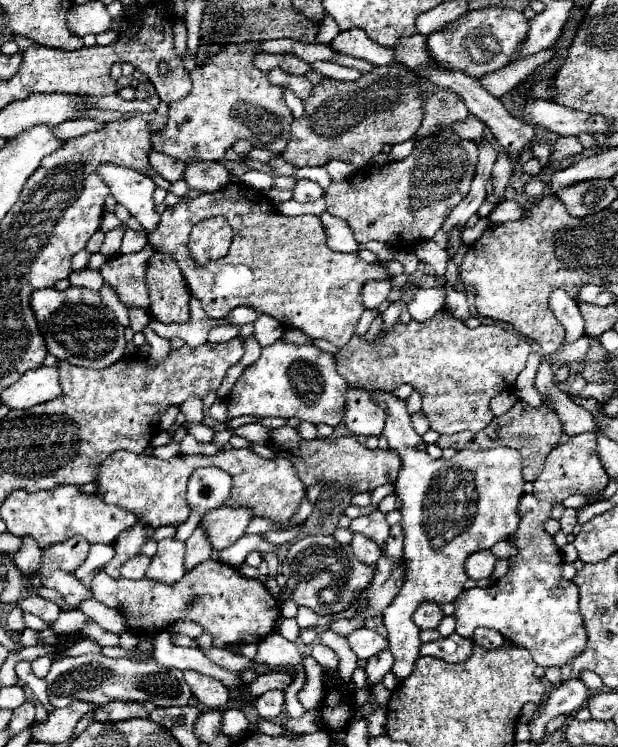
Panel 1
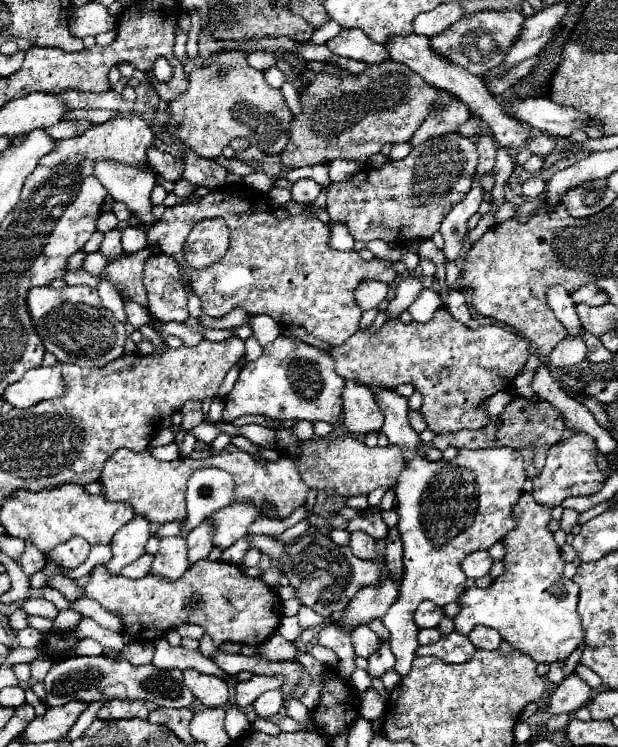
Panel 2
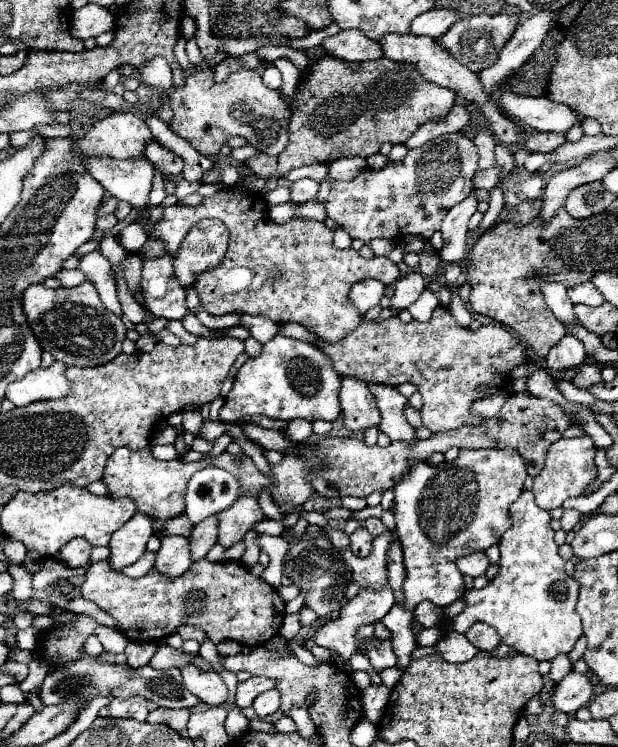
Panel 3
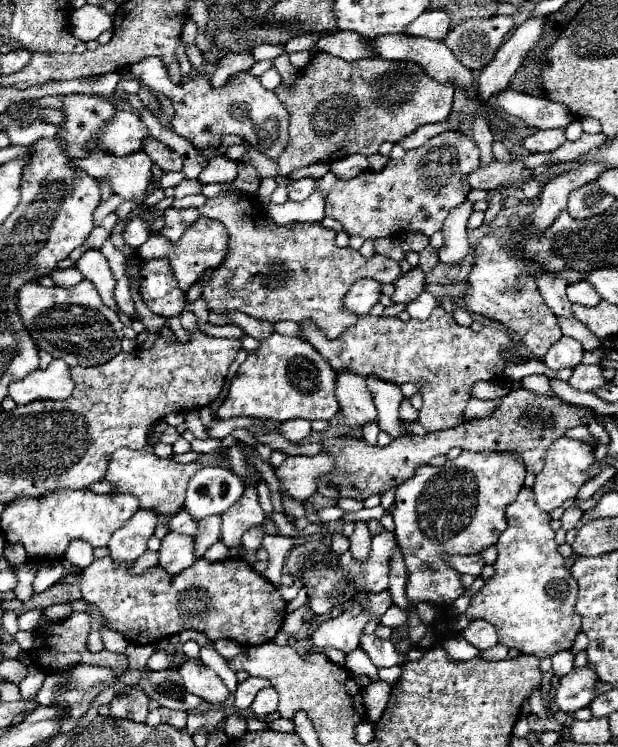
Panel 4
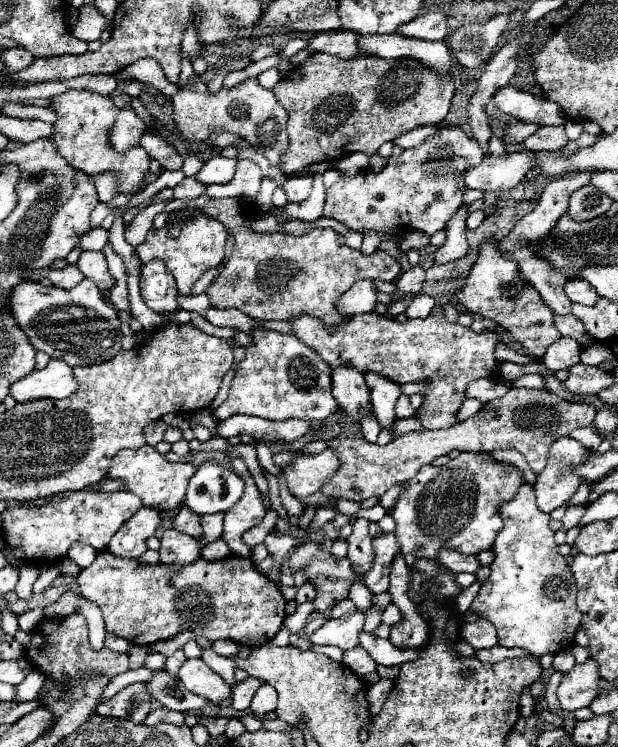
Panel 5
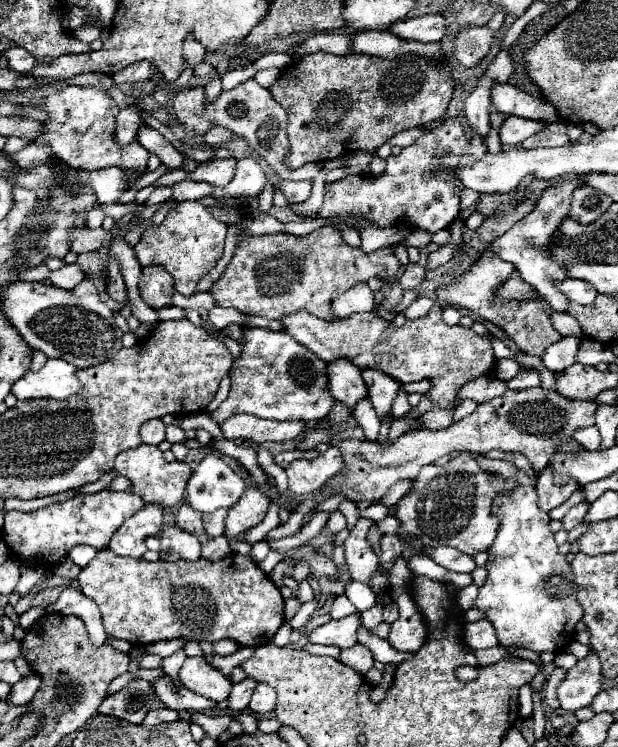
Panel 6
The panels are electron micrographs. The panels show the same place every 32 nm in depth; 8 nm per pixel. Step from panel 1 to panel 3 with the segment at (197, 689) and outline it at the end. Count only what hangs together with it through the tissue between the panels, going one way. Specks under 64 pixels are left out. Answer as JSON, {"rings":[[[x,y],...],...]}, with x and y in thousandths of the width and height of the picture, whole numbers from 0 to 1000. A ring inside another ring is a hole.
{"rings":[[[317,892],[294,894],[301,921],[337,945],[356,945],[369,934],[369,921],[350,900],[327,900]]]}

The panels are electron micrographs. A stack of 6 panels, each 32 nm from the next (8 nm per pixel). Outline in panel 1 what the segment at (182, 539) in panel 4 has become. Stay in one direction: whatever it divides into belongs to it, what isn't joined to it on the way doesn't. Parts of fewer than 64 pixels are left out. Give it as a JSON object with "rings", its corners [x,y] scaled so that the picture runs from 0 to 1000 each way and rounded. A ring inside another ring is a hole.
{"rings":[[[278,720],[256,726],[256,739],[246,747],[236,774],[282,782],[298,771],[298,726],[285,726]]]}

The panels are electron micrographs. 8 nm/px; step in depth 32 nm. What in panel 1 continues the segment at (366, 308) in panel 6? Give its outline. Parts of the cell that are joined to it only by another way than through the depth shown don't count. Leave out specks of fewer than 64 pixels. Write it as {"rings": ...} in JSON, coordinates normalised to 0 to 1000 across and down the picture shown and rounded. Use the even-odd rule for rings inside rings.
{"rings":[[[602,375],[595,380],[589,380],[589,391],[586,391],[586,402],[592,412],[612,412],[631,394],[634,388],[634,378],[631,375]]]}

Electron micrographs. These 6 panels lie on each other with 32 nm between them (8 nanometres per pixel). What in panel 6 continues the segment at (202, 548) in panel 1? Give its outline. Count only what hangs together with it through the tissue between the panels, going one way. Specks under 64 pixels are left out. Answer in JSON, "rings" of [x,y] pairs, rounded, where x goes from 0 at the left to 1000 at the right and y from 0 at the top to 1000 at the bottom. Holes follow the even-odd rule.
{"rings":[[[366,680],[356,683],[356,685],[343,685],[343,688],[330,688],[327,691],[327,701],[330,701],[330,710],[337,715],[337,720],[350,720],[350,718],[359,718],[362,715],[362,696],[366,696]]]}

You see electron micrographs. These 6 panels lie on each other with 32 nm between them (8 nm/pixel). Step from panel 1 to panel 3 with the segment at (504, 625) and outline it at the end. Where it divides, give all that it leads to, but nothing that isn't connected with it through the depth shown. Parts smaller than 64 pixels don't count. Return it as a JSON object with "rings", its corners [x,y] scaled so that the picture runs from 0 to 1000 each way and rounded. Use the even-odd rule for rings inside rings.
{"rings":[[[845,659],[825,680],[828,707],[809,720],[809,768],[780,790],[754,790],[754,814],[731,830],[731,841],[754,849],[764,835],[783,833],[806,843],[812,859],[832,870],[877,884],[922,876],[942,851],[939,822],[932,822],[935,779],[913,766],[913,750],[896,726],[890,685],[871,680],[861,659]]]}

